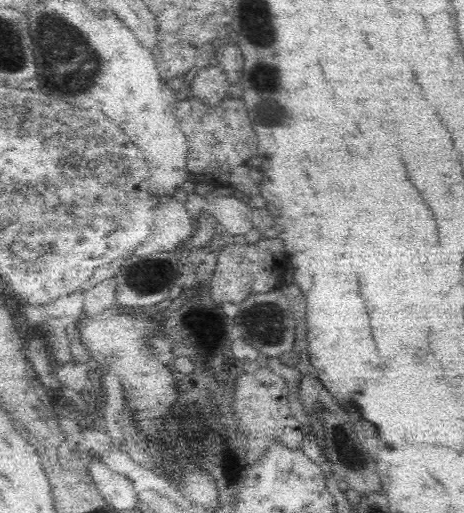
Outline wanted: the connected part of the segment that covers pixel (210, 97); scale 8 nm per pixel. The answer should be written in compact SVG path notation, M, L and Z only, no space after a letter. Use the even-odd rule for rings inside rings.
M211 64L199 69L187 93L209 106L215 106L227 97L228 84L224 69L217 64Z

